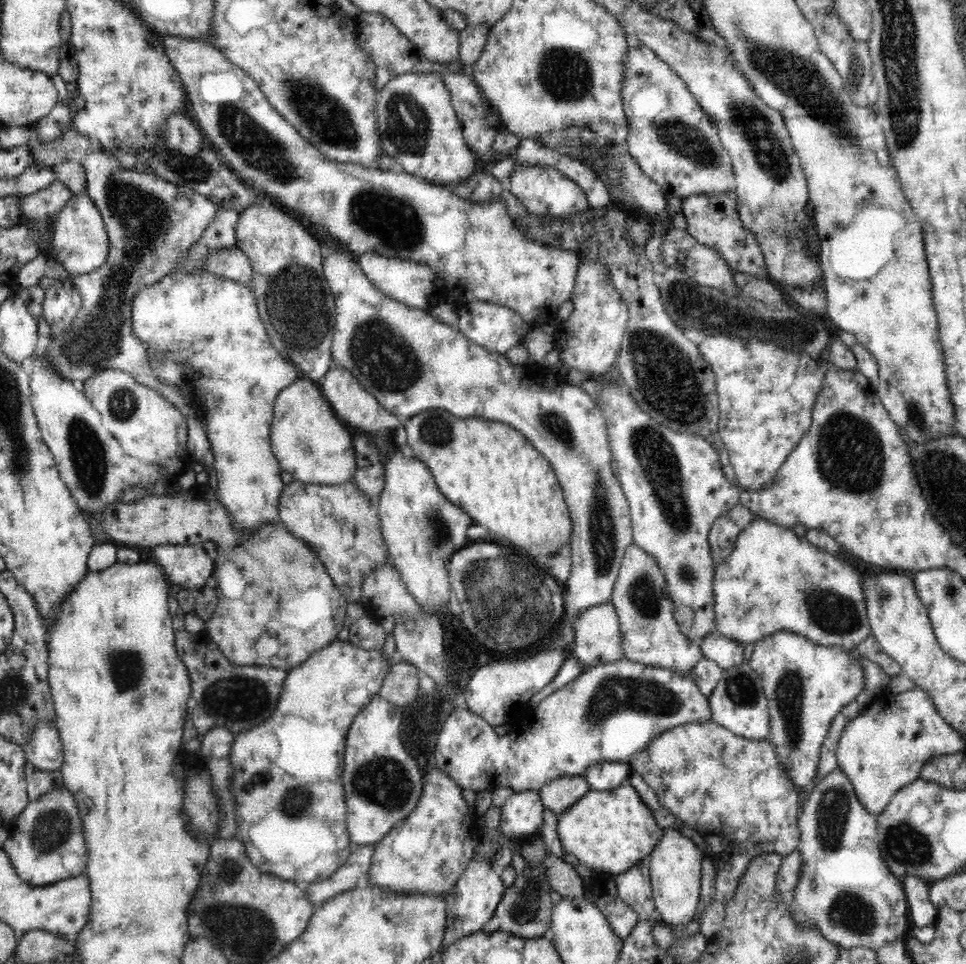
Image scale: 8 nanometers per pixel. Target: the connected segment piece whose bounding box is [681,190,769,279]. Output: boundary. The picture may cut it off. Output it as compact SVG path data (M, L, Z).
M731 190L706 195L690 195L681 198L683 214L687 222L687 232L698 242L716 250L722 259L730 265L734 272L742 272L758 278L769 279L769 272L765 263L762 249L758 245L756 235L746 229L739 215L737 206L737 191Z

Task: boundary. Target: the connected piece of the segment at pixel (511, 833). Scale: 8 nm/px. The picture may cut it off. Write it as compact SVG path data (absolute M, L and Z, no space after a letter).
M515 792L500 809L500 827L508 838L532 835L542 826L545 806L538 792Z

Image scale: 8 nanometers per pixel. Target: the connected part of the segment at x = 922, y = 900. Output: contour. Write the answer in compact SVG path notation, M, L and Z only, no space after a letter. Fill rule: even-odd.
M916 875L902 878L912 924L918 928L935 926L938 908L930 901L930 887Z

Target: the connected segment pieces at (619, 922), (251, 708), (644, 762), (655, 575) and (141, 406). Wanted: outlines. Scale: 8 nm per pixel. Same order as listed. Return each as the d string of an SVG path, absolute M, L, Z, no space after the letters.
M594 874L589 878L584 878L584 896L588 898L604 915L612 930L614 930L615 936L622 939L628 938L634 930L634 926L638 924L639 915L636 915L624 901L621 900L620 895L618 895L618 890L615 883L615 875L606 874Z
M169 594L169 611L173 618L173 629L175 632L175 647L177 655L185 664L192 686L192 705L198 705L204 708L208 714L215 720L215 724L227 728L231 733L247 731L261 722L271 718L276 708L278 697L282 692L283 680L286 678L287 671L278 669L278 667L267 667L266 665L242 665L231 663L219 646L213 642L206 632L200 632L190 635L184 626L184 618L187 612L180 608L176 594Z
M711 720L680 724L659 733L642 752L630 756L628 763L631 770L642 775L652 787L660 803L678 819L682 819L682 829L697 840L706 856L712 858L716 867L716 895L701 921L701 934L710 940L725 924L726 900L734 896L739 878L746 872L750 861L762 853L773 852L784 857L797 850L799 793L786 769L777 760L774 745L767 738L748 740Z
M632 544L621 562L610 601L619 618L622 650L628 660L647 667L669 668L676 674L690 677L690 670L703 656L701 641L692 641L679 629L674 618L674 603L670 600L662 569L654 557Z
M118 369L98 371L79 387L102 416L104 427L114 439L118 439L126 455L163 466L172 478L183 472L186 463L191 460L187 450L188 418L159 391L140 384L131 374Z

